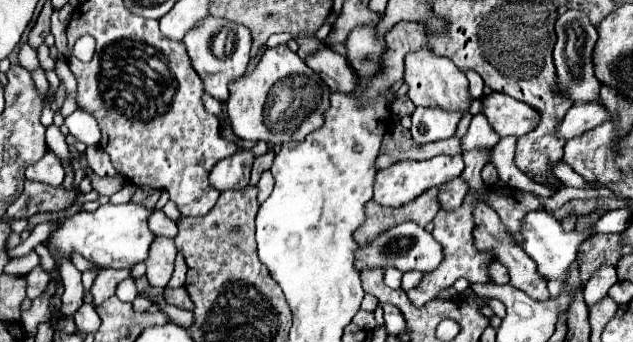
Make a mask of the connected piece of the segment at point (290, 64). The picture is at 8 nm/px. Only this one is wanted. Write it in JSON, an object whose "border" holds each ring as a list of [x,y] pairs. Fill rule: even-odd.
{"border":[[[280,44],[274,48],[268,48],[258,66],[248,74],[238,78],[232,86],[230,86],[230,98],[226,102],[228,106],[228,116],[232,122],[232,130],[238,138],[242,140],[264,140],[270,146],[276,144],[288,144],[288,142],[302,142],[306,138],[306,134],[318,130],[324,122],[324,114],[330,108],[330,88],[322,82],[322,78],[318,78],[318,74],[314,70],[310,70],[310,66],[288,48],[288,44]]]}

